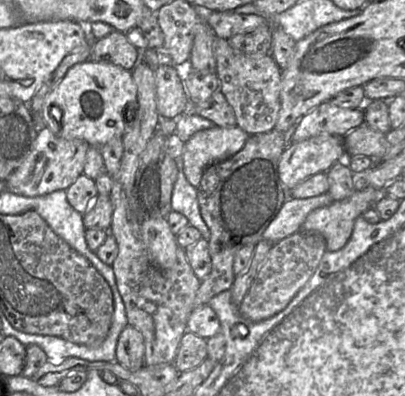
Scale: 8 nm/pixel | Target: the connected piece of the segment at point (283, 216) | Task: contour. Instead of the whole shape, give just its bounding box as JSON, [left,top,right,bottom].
[263,193,334,244]

